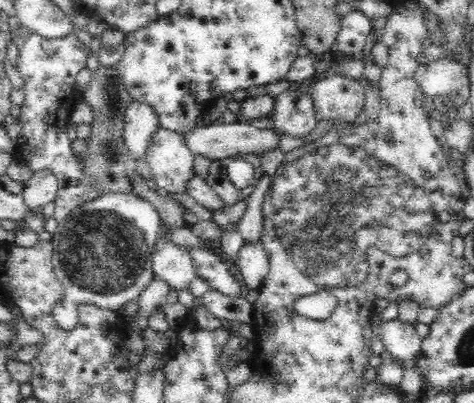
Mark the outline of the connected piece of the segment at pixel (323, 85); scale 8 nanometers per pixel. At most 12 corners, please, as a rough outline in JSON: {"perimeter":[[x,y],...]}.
{"perimeter":[[326,75],[309,93],[316,121],[352,123],[366,94],[357,79]]}

